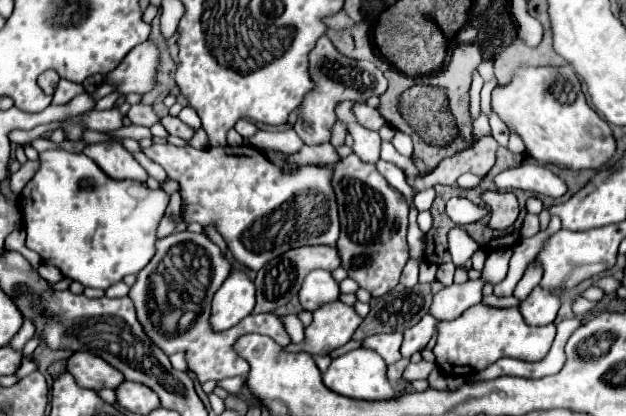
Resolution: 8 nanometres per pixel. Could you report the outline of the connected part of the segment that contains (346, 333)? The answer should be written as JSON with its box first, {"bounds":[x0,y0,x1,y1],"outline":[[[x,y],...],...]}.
{"bounds":[290,299,362,353],"outline":[[[340,299],[330,301],[316,309],[314,321],[306,327],[306,339],[300,345],[290,343],[290,351],[306,351],[306,353],[330,353],[332,349],[350,341],[362,317],[354,311],[354,307],[342,303]]]}

